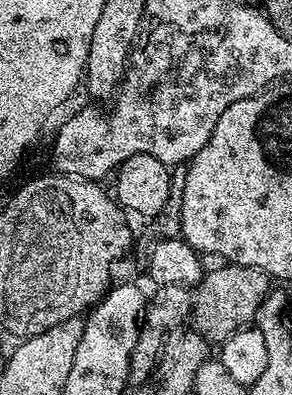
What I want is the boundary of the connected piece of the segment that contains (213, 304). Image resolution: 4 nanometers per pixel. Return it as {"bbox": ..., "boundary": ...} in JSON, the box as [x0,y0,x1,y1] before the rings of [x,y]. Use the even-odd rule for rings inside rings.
{"bbox":[190,265,270,345],"boundary":[[[216,265],[207,272],[194,288],[194,298],[190,308],[190,319],[194,330],[205,336],[212,345],[226,342],[231,335],[238,333],[243,327],[255,324],[266,296],[269,294],[270,277],[262,269],[254,269],[250,265]]]}

